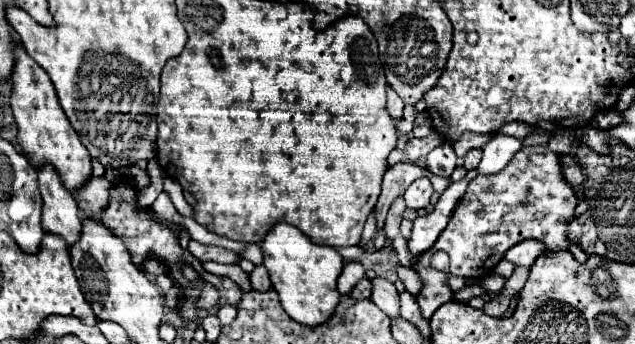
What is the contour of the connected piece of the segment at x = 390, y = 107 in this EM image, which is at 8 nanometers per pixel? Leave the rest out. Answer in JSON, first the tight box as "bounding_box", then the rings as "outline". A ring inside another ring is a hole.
{"bounding_box":[387,85,405,117],"outline":[[[387,85],[387,111],[389,111],[389,115],[401,117],[403,107],[405,107],[405,103],[401,101],[401,97],[397,97],[397,93],[393,93],[393,89],[389,89],[389,85]]]}

